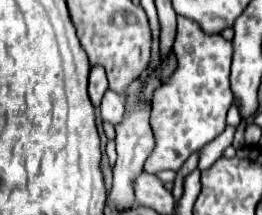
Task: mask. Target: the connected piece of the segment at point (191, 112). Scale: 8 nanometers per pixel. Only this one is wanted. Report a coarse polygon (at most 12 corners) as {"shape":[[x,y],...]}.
{"shape":[[178,17],[148,173],[198,167],[226,127],[232,43]]}

